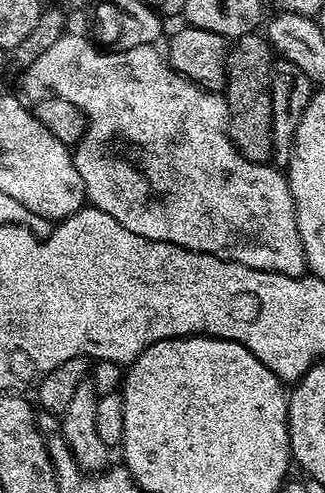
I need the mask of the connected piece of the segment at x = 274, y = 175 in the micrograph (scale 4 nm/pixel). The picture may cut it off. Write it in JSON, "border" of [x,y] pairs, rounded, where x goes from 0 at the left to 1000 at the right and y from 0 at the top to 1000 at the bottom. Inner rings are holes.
{"border":[[[225,69],[191,73],[185,85],[169,85],[148,101],[135,101],[135,110],[123,110],[123,118],[111,118],[111,126],[98,126],[98,134],[74,140],[65,148],[71,187],[65,193],[126,199],[163,189],[163,193],[231,211],[265,233],[268,264],[255,272],[252,284],[225,296],[222,306],[234,345],[246,345],[246,361],[258,361],[268,408],[286,420],[320,426],[320,434],[345,434],[345,442],[357,442],[357,450],[369,450],[369,458],[394,458],[394,467],[406,467],[406,475],[431,475],[458,487],[477,487],[495,495],[535,495],[548,503],[625,511],[680,527],[708,527],[720,535],[748,535],[815,552],[858,552],[877,560],[945,558],[948,538],[911,450],[911,418],[898,402],[892,367],[852,339],[831,333],[791,333],[732,310],[726,296],[708,286],[708,270],[695,266],[692,193],[683,187],[646,187],[637,178],[594,170],[575,154],[554,152],[542,140],[526,138],[520,120],[502,108],[495,114],[483,105],[483,95],[437,91],[428,97],[378,105],[317,101],[280,87],[262,71],[255,73],[225,73]]]}

